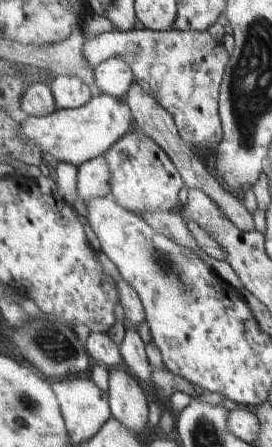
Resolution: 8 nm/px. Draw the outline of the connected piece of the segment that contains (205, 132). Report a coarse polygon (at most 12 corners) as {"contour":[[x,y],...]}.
{"contour":[[197,30],[88,37],[94,70],[121,57],[197,151],[224,138],[229,54]]}

